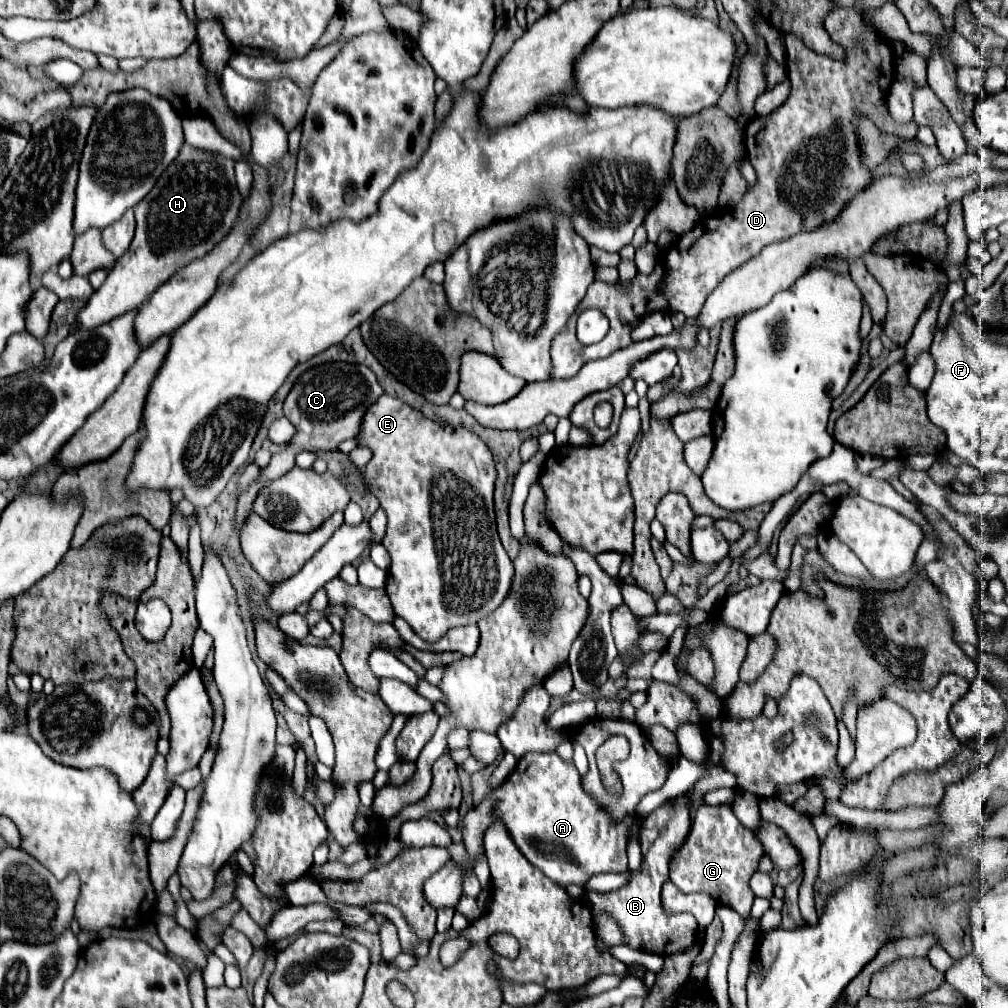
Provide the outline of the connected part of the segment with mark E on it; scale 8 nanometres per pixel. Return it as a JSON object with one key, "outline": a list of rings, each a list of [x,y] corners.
{"outline":[[[383,394],[365,414],[363,418],[363,430],[359,432],[359,444],[369,446],[373,450],[373,458],[371,462],[365,466],[365,478],[371,486],[371,492],[377,496],[381,508],[387,514],[387,534],[383,538],[383,546],[387,548],[389,556],[391,556],[391,566],[389,566],[389,576],[387,576],[387,596],[393,604],[393,610],[397,616],[405,618],[409,622],[409,626],[413,628],[413,632],[425,640],[425,642],[437,642],[439,638],[443,638],[443,634],[447,634],[447,630],[457,628],[457,626],[467,626],[467,624],[477,624],[481,618],[485,618],[487,614],[491,614],[507,596],[509,588],[511,588],[511,578],[513,578],[513,562],[507,556],[501,540],[499,540],[499,532],[497,532],[497,524],[495,524],[495,504],[493,504],[493,490],[495,490],[495,480],[497,480],[497,470],[495,470],[495,460],[491,454],[491,448],[469,428],[465,426],[457,426],[453,428],[451,424],[443,424],[443,422],[435,422],[425,418],[419,410],[407,406],[405,402],[391,398],[389,394]]]}

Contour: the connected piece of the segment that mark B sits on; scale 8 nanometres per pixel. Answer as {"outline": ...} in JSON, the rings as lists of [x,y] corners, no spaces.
{"outline":[[[679,796],[673,806],[663,804],[657,810],[653,810],[649,816],[641,820],[639,828],[639,840],[643,848],[643,860],[639,870],[629,870],[629,882],[613,892],[585,892],[583,900],[593,916],[599,912],[609,914],[617,920],[625,944],[629,948],[641,950],[641,952],[653,952],[653,954],[675,954],[675,950],[683,950],[683,946],[691,946],[695,942],[695,920],[689,920],[691,914],[667,914],[661,908],[659,892],[663,882],[669,876],[669,864],[675,852],[679,852],[679,844],[685,842],[685,834],[691,830],[691,818],[689,810],[683,804],[683,798]]]}

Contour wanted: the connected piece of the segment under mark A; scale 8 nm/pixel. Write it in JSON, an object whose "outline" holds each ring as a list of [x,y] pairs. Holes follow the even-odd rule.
{"outline":[[[527,754],[527,756],[523,756],[523,758],[519,758],[519,762],[517,762],[517,766],[515,766],[515,770],[509,774],[509,778],[499,786],[499,790],[495,790],[495,802],[481,802],[479,806],[475,806],[473,810],[471,810],[469,814],[467,814],[467,818],[465,818],[465,844],[467,844],[467,850],[469,850],[469,854],[471,854],[471,860],[475,860],[475,856],[481,852],[481,844],[483,844],[483,834],[485,834],[485,830],[487,830],[487,826],[495,820],[495,818],[501,818],[503,822],[505,822],[505,826],[507,826],[507,830],[509,830],[509,834],[515,838],[515,844],[519,844],[519,850],[527,856],[527,860],[533,864],[533,866],[537,866],[539,870],[543,870],[543,874],[547,876],[547,878],[551,878],[555,884],[559,884],[561,888],[567,888],[569,884],[577,884],[577,886],[583,886],[593,874],[601,874],[601,872],[613,872],[613,874],[623,874],[623,872],[627,872],[627,854],[625,854],[625,844],[627,844],[627,836],[629,836],[629,830],[631,830],[631,826],[635,824],[635,816],[631,814],[631,816],[625,816],[623,820],[615,820],[609,812],[607,812],[607,808],[605,806],[601,806],[589,792],[585,792],[583,790],[583,786],[581,786],[581,776],[579,776],[579,772],[577,772],[577,768],[573,766],[573,764],[569,764],[569,762],[565,762],[565,760],[561,760],[557,754]],[[491,808],[497,808],[495,810],[495,814],[493,816],[489,816],[489,812],[491,812]]]}

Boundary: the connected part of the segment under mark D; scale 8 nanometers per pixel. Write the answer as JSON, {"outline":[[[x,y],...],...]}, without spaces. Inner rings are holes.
{"outline":[[[835,8],[825,16],[823,26],[833,42],[843,46],[845,58],[833,60],[815,54],[799,36],[787,34],[785,46],[791,96],[765,120],[763,116],[753,118],[745,128],[747,158],[757,170],[757,184],[749,188],[743,202],[731,210],[709,214],[687,234],[679,236],[675,244],[669,246],[669,254],[667,250],[659,254],[651,274],[637,272],[627,286],[621,282],[605,284],[595,280],[587,290],[587,298],[579,304],[579,310],[569,318],[567,328],[553,340],[551,378],[569,378],[579,372],[585,362],[605,358],[615,350],[635,344],[631,332],[645,316],[657,310],[683,312],[687,318],[697,318],[715,286],[731,270],[759,254],[763,246],[803,230],[813,230],[813,226],[835,218],[841,206],[869,184],[869,170],[861,164],[857,138],[853,134],[855,114],[869,116],[887,134],[915,136],[915,122],[899,126],[883,106],[893,80],[893,54],[887,42],[867,38],[865,50],[859,50],[855,44],[859,36],[855,34],[863,32],[863,22],[855,8]],[[883,56],[887,56],[887,64],[883,64]],[[587,308],[601,308],[609,314],[611,324],[609,334],[591,346],[583,346],[575,336],[577,316]]]}

